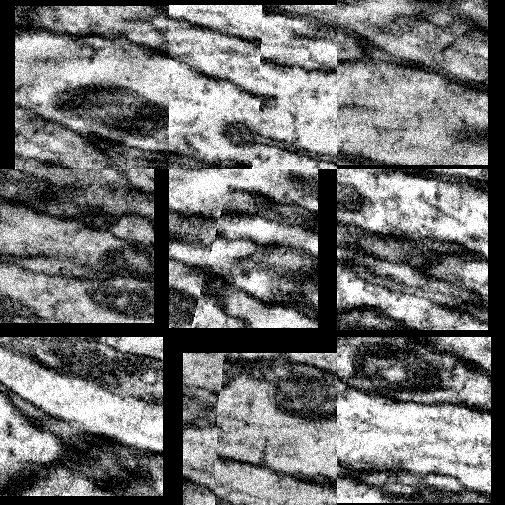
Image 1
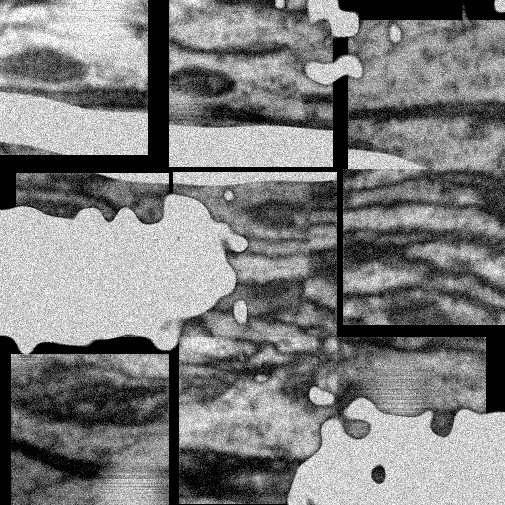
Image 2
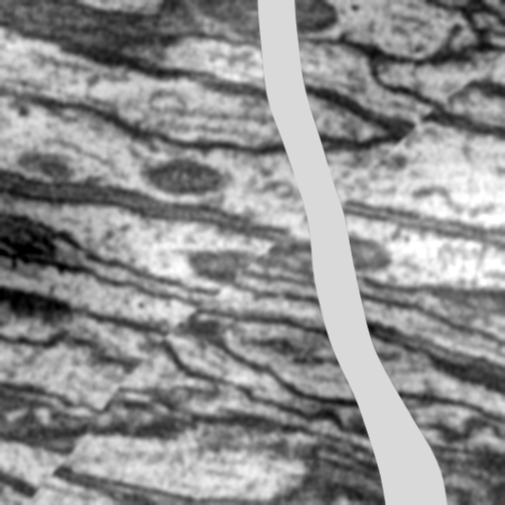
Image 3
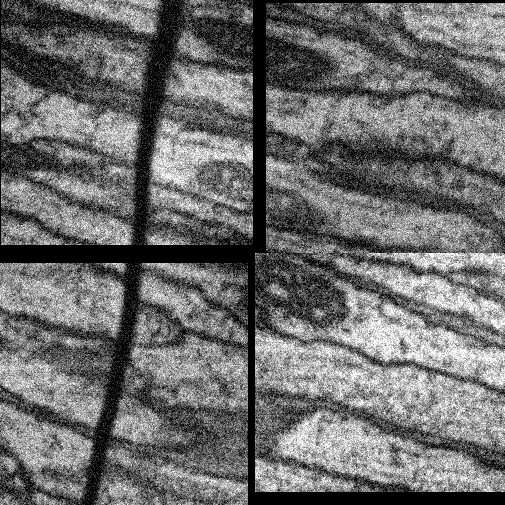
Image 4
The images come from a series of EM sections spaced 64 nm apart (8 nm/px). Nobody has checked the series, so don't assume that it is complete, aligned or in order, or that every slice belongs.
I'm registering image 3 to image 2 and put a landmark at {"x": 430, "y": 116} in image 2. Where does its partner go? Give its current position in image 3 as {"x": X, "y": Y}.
{"x": 448, "y": 232}

